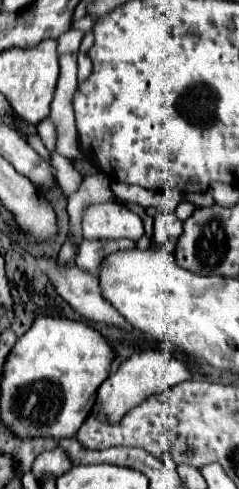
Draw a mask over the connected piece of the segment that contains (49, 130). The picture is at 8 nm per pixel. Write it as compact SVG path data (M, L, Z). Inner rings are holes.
M51 119L41 121L41 123L37 125L37 133L41 135L45 147L47 147L49 151L53 151L53 149L55 149L55 141L57 141L57 129L55 129L55 125L51 123Z

